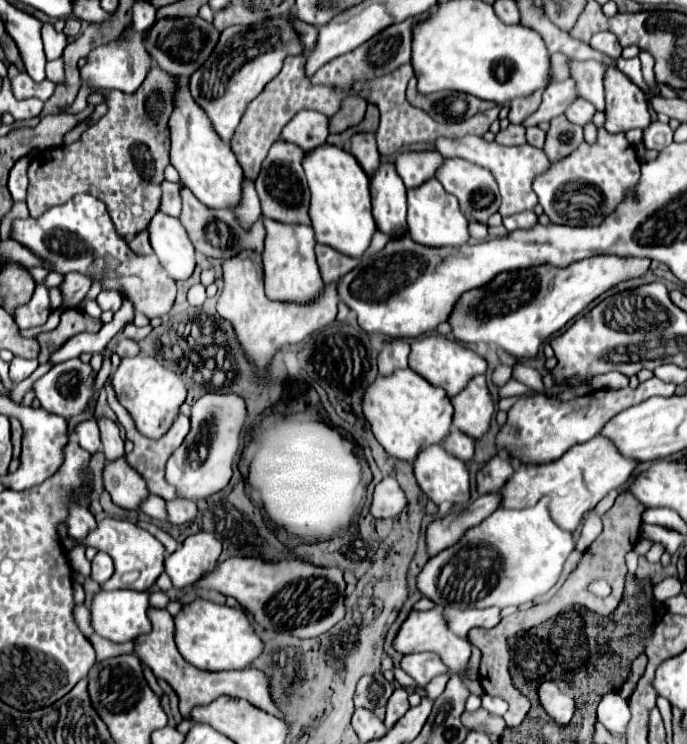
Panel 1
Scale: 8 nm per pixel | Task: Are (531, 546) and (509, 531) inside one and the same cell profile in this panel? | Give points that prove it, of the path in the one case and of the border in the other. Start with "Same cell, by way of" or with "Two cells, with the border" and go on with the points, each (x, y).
Same cell, by way of (519, 543)

